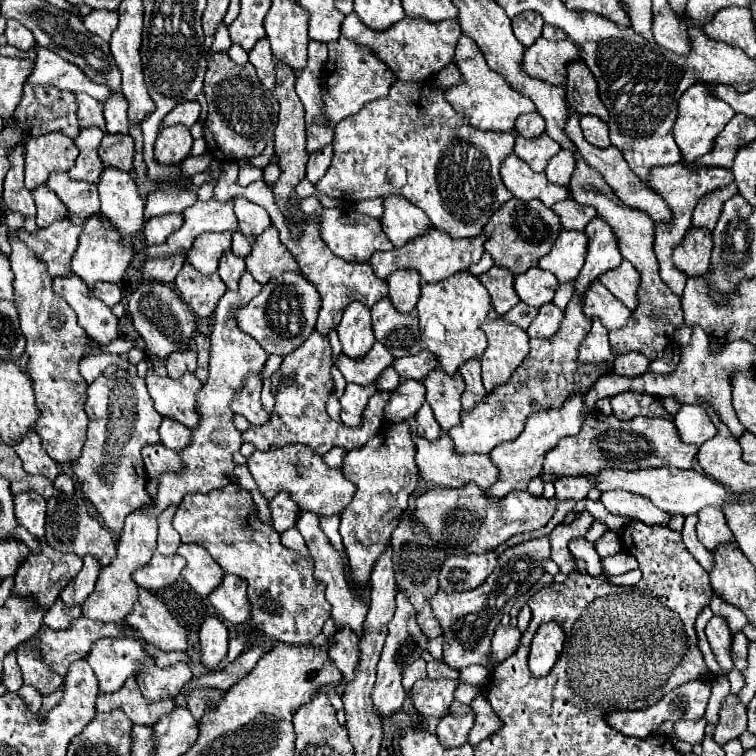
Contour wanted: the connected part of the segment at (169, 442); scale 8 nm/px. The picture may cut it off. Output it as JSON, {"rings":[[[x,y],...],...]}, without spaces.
{"rings":[[[164,419],[160,425],[160,443],[172,451],[182,451],[192,441],[192,431],[174,419]]]}

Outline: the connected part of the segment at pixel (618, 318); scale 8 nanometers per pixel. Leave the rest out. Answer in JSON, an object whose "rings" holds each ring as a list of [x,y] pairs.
{"rings":[[[592,283],[586,291],[586,297],[584,297],[584,315],[588,319],[600,319],[600,323],[608,329],[608,331],[614,331],[614,329],[622,329],[632,311],[628,311],[602,283]]]}

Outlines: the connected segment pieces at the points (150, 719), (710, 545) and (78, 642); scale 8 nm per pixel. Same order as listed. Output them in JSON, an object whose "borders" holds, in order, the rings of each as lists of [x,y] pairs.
{"borders":[[[[135,676],[129,677],[122,685],[122,689],[114,693],[100,693],[96,701],[96,711],[108,713],[112,709],[122,709],[130,717],[132,723],[146,725],[146,727],[152,727],[162,715],[172,713],[175,706],[172,700],[144,701]]],[[[704,507],[698,513],[698,537],[700,543],[708,549],[708,551],[716,551],[720,545],[728,545],[728,543],[736,543],[734,535],[730,531],[730,527],[726,525],[726,519],[722,515],[720,509],[716,507]]],[[[78,617],[70,629],[62,631],[52,631],[48,625],[42,625],[36,633],[36,639],[40,641],[38,653],[54,673],[64,677],[68,665],[72,665],[72,661],[84,659],[90,653],[94,641],[102,637],[118,637],[120,633],[126,633],[126,627],[126,623],[104,625],[102,621],[88,621],[86,617]]]]}

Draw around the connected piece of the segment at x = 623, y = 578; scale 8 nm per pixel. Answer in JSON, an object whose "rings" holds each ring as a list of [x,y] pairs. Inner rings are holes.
{"rings":[[[634,569],[632,573],[624,573],[624,575],[608,575],[608,573],[604,573],[606,575],[606,579],[608,579],[608,583],[612,583],[612,585],[636,585],[638,581],[640,581],[640,577],[642,577],[642,573],[638,571],[638,569]]]}

